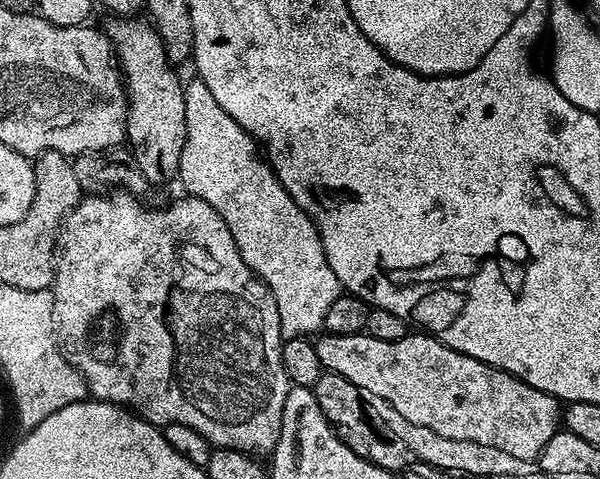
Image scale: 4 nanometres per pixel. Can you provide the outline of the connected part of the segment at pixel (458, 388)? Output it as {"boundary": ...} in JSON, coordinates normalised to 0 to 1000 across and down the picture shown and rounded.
{"boundary":[[[705,691],[682,693],[657,716],[637,716],[637,708],[615,704],[608,693],[590,699],[542,693],[525,706],[523,718],[540,775],[570,783],[615,831],[628,829],[628,839],[653,837],[673,871],[687,871],[687,879],[700,879],[700,887],[720,887],[720,896],[733,896],[733,904],[747,904],[747,912],[780,912],[780,921],[833,929],[833,937],[847,937],[847,946],[860,946],[860,954],[898,956],[903,933],[910,933],[935,894],[937,846],[925,829],[897,816],[897,808],[883,808],[883,800],[843,775],[770,741]]]}

